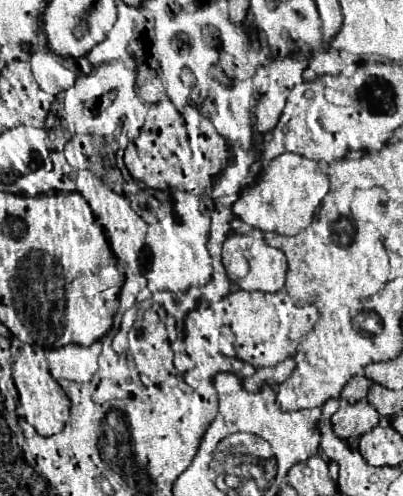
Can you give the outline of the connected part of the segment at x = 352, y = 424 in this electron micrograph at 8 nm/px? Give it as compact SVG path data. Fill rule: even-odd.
M357 401L357 403L341 403L335 415L331 417L331 425L335 435L343 439L361 437L365 431L373 429L379 421L379 413L373 405Z

